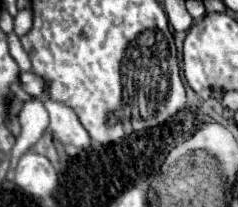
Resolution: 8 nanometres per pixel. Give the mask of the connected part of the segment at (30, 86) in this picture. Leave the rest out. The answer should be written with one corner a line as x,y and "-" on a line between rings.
22,72
20,74
20,84
32,96
40,96
44,92
44,80
34,72

